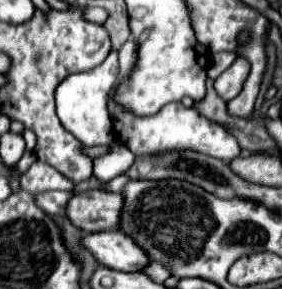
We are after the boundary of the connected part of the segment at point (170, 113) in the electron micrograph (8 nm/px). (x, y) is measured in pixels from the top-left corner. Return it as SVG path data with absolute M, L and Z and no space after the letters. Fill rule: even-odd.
M127 40L119 48L119 64L121 64L121 72L119 72L119 78L113 86L113 90L109 92L107 108L109 108L109 116L111 116L111 122L113 122L113 134L115 134L117 142L125 144L135 156L147 156L149 152L193 150L193 152L201 152L205 156L213 156L213 158L221 158L221 160L233 160L241 154L237 138L233 138L233 134L229 130L225 130L225 126L201 116L193 108L185 108L181 102L171 102L165 108L161 108L161 112L157 112L153 116L137 116L133 112L129 112L123 104L119 104L115 100L115 96L117 96L117 90L119 90L117 86L127 82L133 68L137 66L137 44L133 40Z

